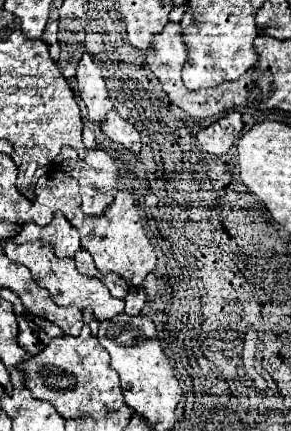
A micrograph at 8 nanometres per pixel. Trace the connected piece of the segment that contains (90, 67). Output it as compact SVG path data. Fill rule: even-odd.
M88 52L76 66L78 98L88 108L88 118L96 124L100 124L104 120L104 114L114 108L106 90L106 82L104 82L104 78L108 76L104 76L102 72L104 70L90 58Z

